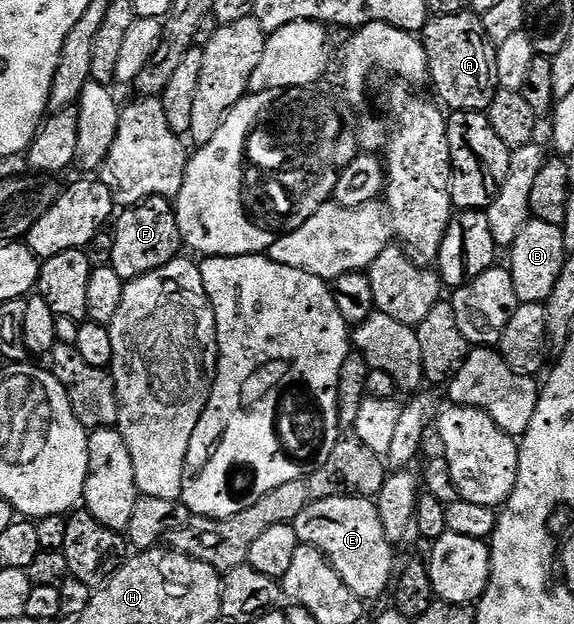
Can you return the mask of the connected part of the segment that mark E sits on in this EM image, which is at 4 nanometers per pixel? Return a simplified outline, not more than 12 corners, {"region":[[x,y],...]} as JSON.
{"region":[[371,499],[312,500],[294,527],[359,600],[393,583]]}

